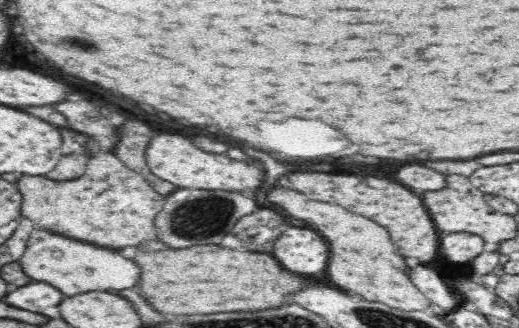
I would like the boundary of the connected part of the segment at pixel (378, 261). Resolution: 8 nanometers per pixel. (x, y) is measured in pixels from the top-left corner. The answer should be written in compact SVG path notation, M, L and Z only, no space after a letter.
M281 186L271 188L267 192L267 200L279 206L287 216L303 220L307 228L317 230L327 240L329 252L331 252L329 262L327 262L327 276L331 282L335 282L335 286L361 294L369 302L380 302L394 309L430 310L430 300L419 292L412 282L409 282L403 256L395 250L383 226L359 214L351 214L349 210L343 210L343 206L309 200L305 194L299 194Z

